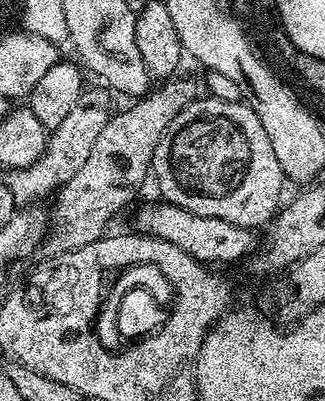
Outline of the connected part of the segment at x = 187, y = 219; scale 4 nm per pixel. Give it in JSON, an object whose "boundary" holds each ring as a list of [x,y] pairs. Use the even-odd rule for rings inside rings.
{"boundary":[[[158,203],[147,205],[135,217],[134,228],[150,237],[165,239],[165,243],[173,243],[173,247],[181,247],[193,259],[202,261],[211,267],[229,265],[233,261],[250,258],[257,248],[256,234],[237,223],[225,223],[225,219],[217,219],[209,215],[197,215],[193,211],[185,211],[176,205]]]}

